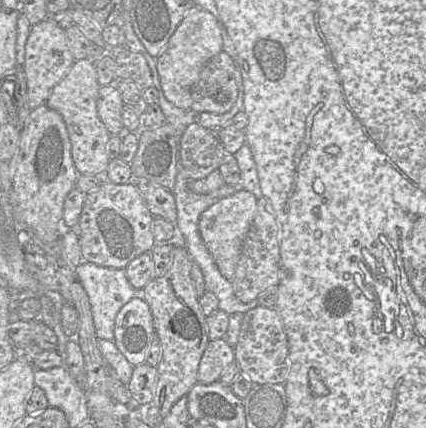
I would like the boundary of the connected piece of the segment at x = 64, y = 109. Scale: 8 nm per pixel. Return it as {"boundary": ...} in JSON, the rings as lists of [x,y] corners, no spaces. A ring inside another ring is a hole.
{"boundary":[[[88,59],[75,60],[66,76],[53,88],[45,105],[63,118],[71,144],[71,155],[77,173],[103,177],[110,162],[106,145],[111,134],[99,118],[97,100],[100,85],[95,65]]]}

